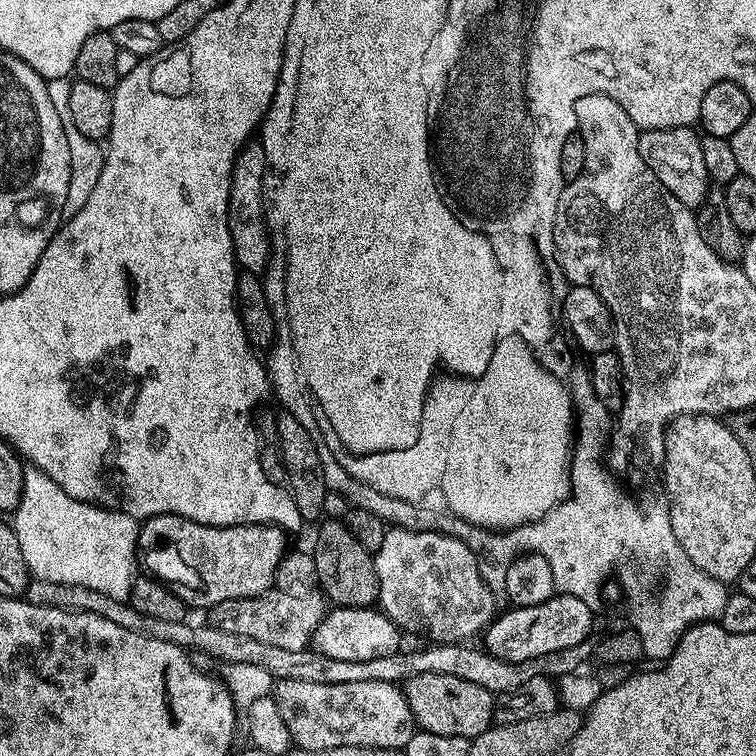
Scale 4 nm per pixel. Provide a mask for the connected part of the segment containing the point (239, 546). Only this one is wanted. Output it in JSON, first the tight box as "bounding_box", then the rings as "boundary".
{"bounding_box":[138,516,289,608],"boundary":[[[151,516],[140,529],[138,556],[149,573],[161,584],[171,586],[184,603],[196,608],[224,604],[234,600],[250,600],[269,591],[276,583],[276,571],[289,551],[289,537],[274,524],[235,524],[229,528],[212,528],[181,516]]]}

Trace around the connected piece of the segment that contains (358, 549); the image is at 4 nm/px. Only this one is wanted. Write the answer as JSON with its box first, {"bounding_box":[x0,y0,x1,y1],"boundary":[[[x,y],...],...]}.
{"bounding_box":[311,518,380,608],"boundary":[[[328,518],[320,526],[320,533],[316,536],[316,552],[311,553],[311,558],[316,563],[316,578],[323,595],[333,605],[342,608],[373,607],[380,599],[373,553],[368,552],[366,546],[354,538],[354,534],[350,534],[344,521]]]}

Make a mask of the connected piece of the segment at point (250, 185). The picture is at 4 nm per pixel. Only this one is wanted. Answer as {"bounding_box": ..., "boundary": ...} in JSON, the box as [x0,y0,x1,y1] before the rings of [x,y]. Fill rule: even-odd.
{"bounding_box":[228,142,272,274],"boundary":[[[259,142],[244,147],[236,159],[228,203],[230,238],[234,242],[237,265],[243,271],[257,274],[263,273],[272,256],[272,236],[268,233],[268,216],[264,213],[264,171],[268,164],[269,157],[264,155],[264,147]]]}

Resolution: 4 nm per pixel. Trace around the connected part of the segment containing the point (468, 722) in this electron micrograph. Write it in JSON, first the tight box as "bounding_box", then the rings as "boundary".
{"bounding_box":[402,674,496,738],"boundary":[[[418,674],[408,679],[402,689],[415,723],[425,732],[475,738],[493,727],[496,700],[486,686],[454,678],[454,674]]]}

